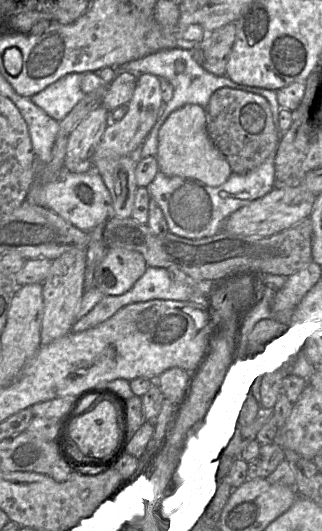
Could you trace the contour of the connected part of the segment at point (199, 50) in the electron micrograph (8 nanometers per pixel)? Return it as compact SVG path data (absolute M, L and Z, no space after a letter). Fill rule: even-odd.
M229 23L213 31L210 36L190 49L193 59L203 69L216 76L225 75L235 35L234 23Z

